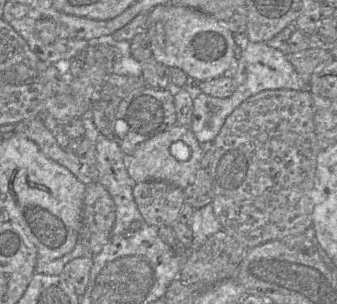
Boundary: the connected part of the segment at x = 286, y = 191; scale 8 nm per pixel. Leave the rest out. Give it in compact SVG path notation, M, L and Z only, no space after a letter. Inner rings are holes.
M290 89L265 90L251 96L238 106L226 119L219 134L214 140L215 151L210 165L210 174L213 183L213 209L222 228L240 242L245 248L282 239L288 236L304 234L313 221L313 178L315 176L317 157L321 148L315 132L313 100L309 90L296 91Z

